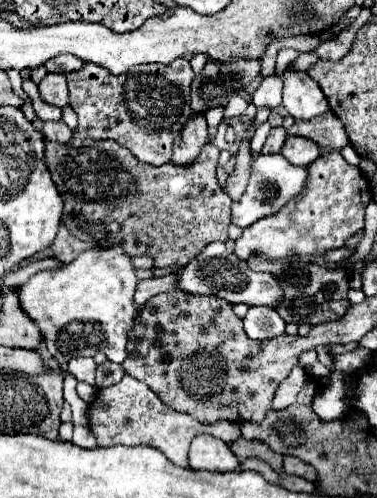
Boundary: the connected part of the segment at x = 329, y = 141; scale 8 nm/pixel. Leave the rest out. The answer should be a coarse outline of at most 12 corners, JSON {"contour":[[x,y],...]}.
{"contour":[[333,112],[295,120],[287,136],[341,150],[349,136]]}

